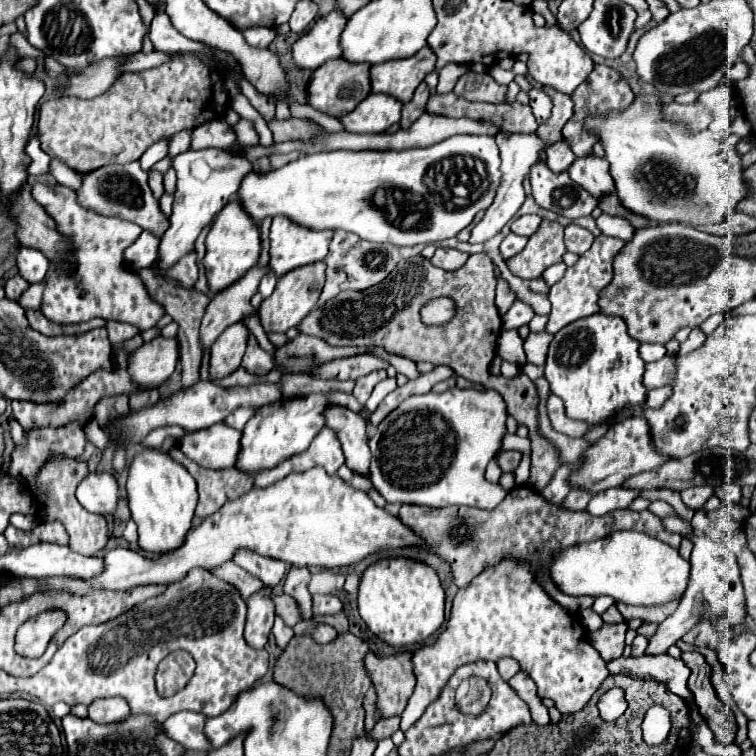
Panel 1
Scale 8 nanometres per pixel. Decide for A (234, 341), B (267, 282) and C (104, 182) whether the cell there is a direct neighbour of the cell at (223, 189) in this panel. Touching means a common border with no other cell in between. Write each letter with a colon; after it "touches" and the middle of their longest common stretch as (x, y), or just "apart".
A: apart
B: apart
C: touches (167, 228)

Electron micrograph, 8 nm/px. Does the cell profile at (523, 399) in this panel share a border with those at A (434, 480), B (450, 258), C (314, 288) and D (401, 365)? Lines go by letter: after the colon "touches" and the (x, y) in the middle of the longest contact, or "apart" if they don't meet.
A: touches (501, 397)
B: touches (448, 270)
C: touches (304, 317)
D: touches (395, 354)

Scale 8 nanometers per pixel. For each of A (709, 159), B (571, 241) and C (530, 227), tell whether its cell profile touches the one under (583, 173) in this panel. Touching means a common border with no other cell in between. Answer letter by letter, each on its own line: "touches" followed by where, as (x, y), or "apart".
A: touches (609, 173)
B: apart
C: apart

